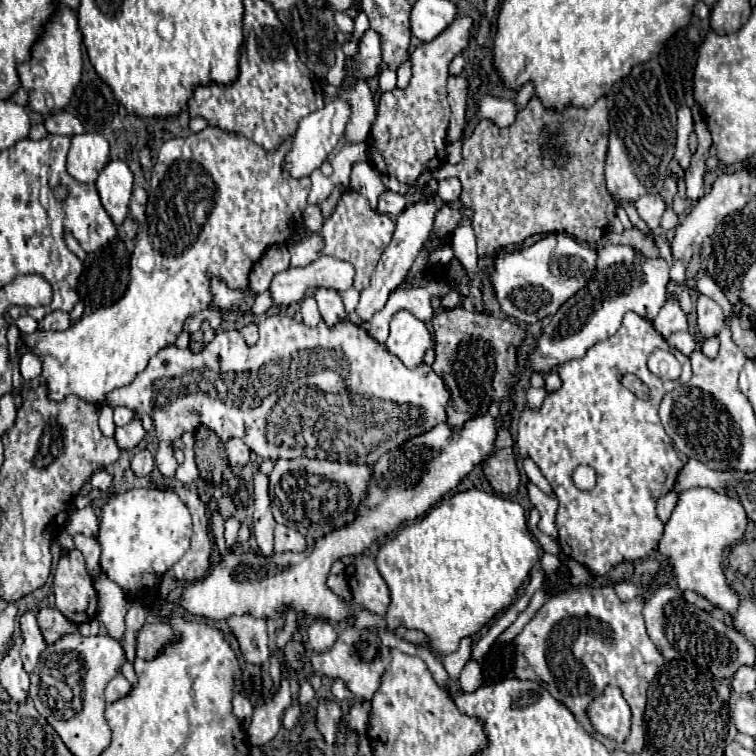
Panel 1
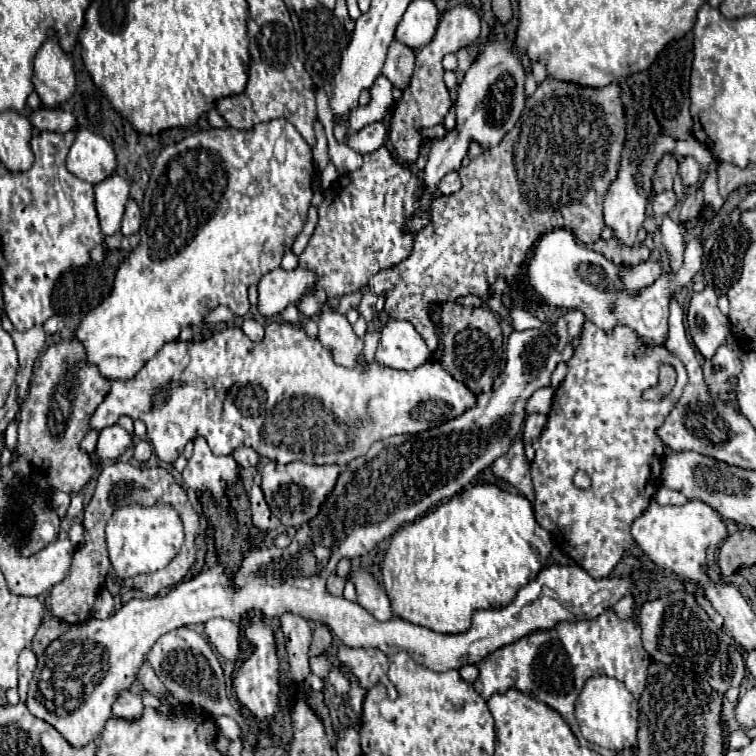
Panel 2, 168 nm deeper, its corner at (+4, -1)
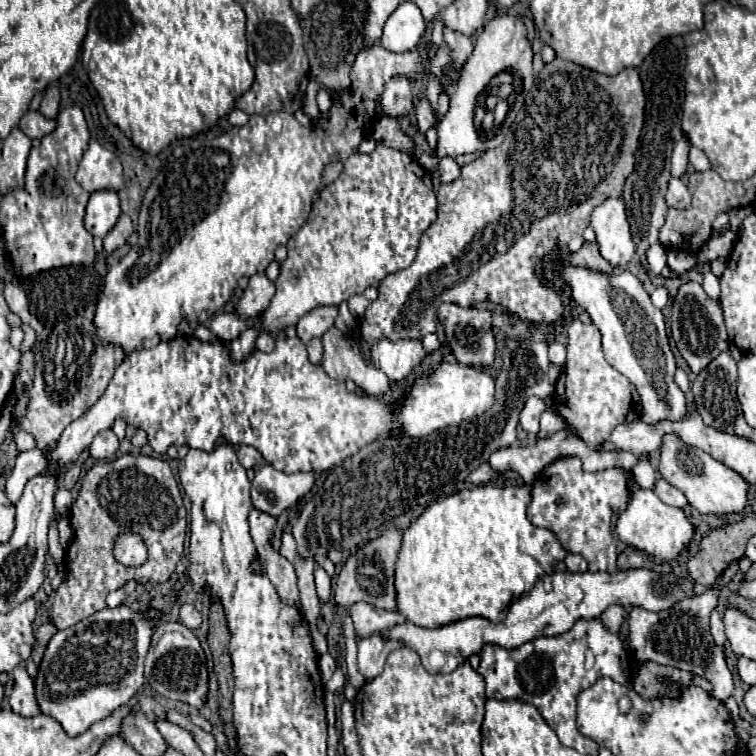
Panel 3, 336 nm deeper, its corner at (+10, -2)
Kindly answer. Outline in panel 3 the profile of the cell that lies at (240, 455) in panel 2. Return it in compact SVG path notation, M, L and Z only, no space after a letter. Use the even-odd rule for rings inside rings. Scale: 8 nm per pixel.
M237 446L237 458L245 468L255 468L263 456L253 446Z

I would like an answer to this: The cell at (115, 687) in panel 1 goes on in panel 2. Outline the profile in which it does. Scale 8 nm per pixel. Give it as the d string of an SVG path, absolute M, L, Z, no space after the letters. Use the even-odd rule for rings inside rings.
M123 691L123 695L115 701L113 705L113 715L119 719L127 719L127 721L135 721L143 715L143 703L141 697L137 693L131 691Z

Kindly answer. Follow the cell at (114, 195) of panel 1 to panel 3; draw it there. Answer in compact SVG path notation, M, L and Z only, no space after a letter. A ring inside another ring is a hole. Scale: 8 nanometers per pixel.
M97 190L91 194L85 214L85 228L93 236L105 236L117 222L121 214L119 196L115 190Z

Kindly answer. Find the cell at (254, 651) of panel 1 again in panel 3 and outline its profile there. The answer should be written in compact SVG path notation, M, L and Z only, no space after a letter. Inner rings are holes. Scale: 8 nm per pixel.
M189 604L181 606L181 620L183 620L183 624L185 624L187 628L191 628L191 630L201 628L201 624L203 624L201 612L199 612L195 606L189 606Z

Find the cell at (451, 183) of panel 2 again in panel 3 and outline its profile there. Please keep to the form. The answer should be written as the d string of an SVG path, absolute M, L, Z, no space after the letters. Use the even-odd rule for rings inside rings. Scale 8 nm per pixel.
M443 158L437 166L437 172L439 172L441 184L451 184L453 180L459 178L459 166L453 158Z

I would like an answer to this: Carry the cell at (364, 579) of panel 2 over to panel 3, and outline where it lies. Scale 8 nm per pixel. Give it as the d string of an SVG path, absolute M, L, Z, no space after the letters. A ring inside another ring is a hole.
M357 602L349 608L353 624L355 624L355 632L359 638L365 638L373 632L381 632L389 626L401 624L405 622L405 616L399 612L389 612L389 610L379 610L367 602Z

